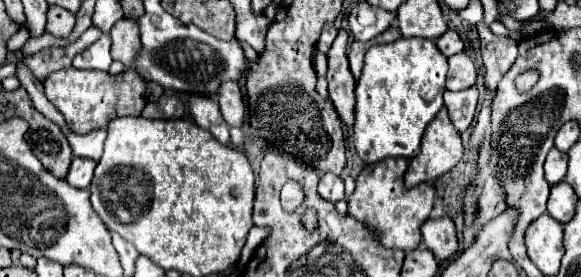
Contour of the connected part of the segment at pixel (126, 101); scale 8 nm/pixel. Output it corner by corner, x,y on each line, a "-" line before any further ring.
75,67
55,71
45,81
47,99
59,109
59,113
67,119
67,127
75,133
89,133
95,129
103,129
107,125
107,115
141,115
147,97
145,83
137,71
123,71
119,75
109,75
105,71
79,71

